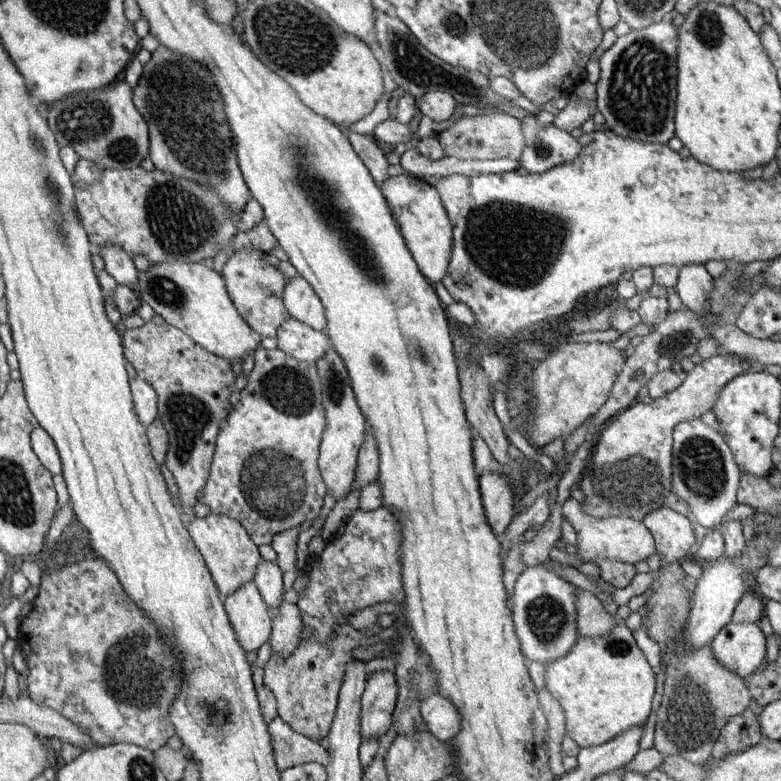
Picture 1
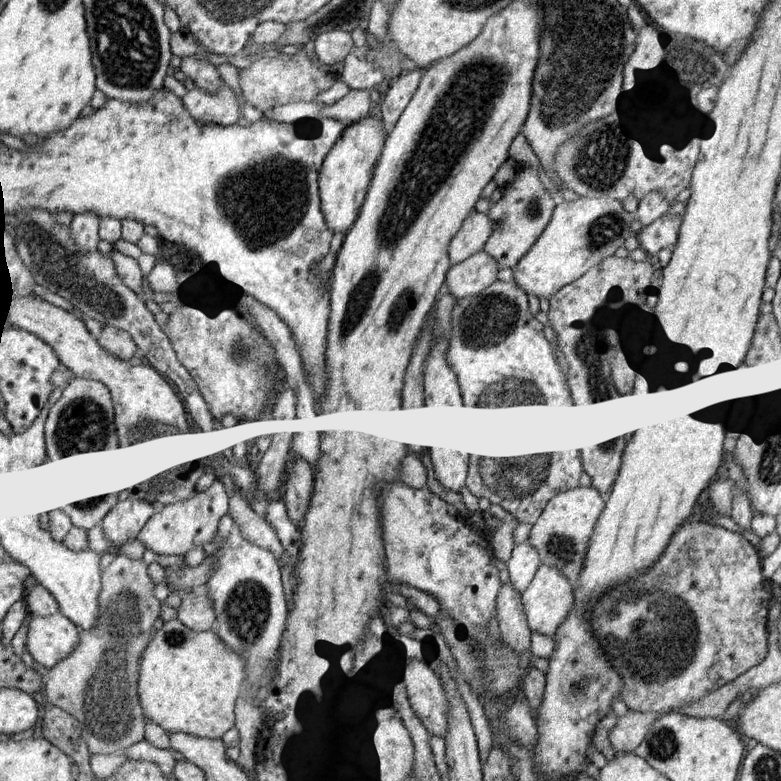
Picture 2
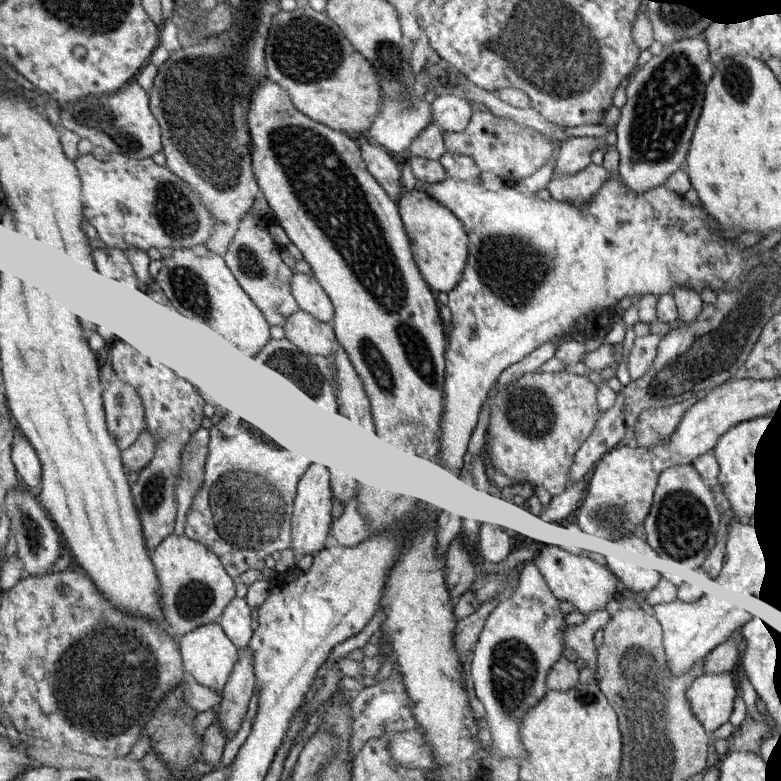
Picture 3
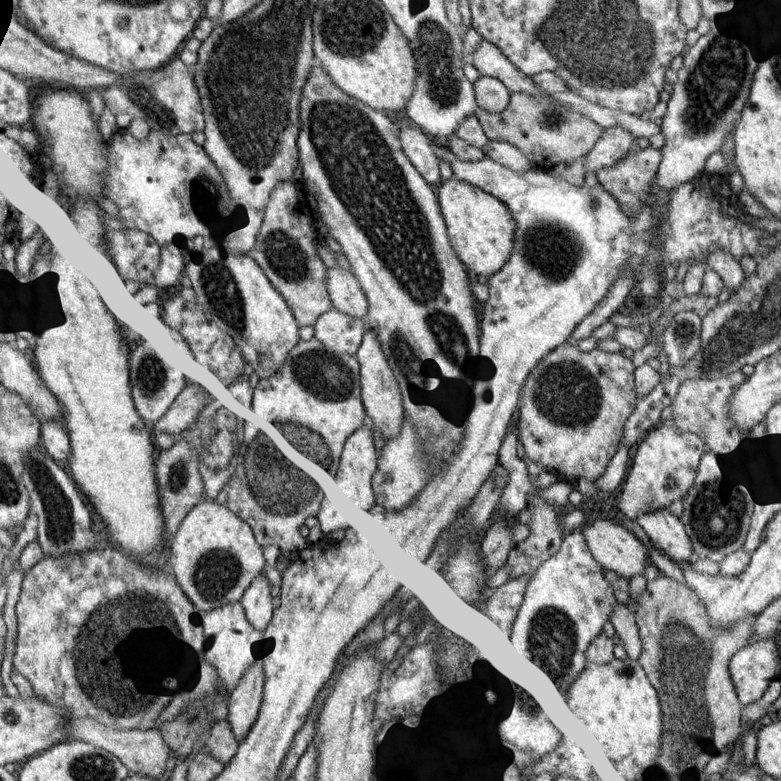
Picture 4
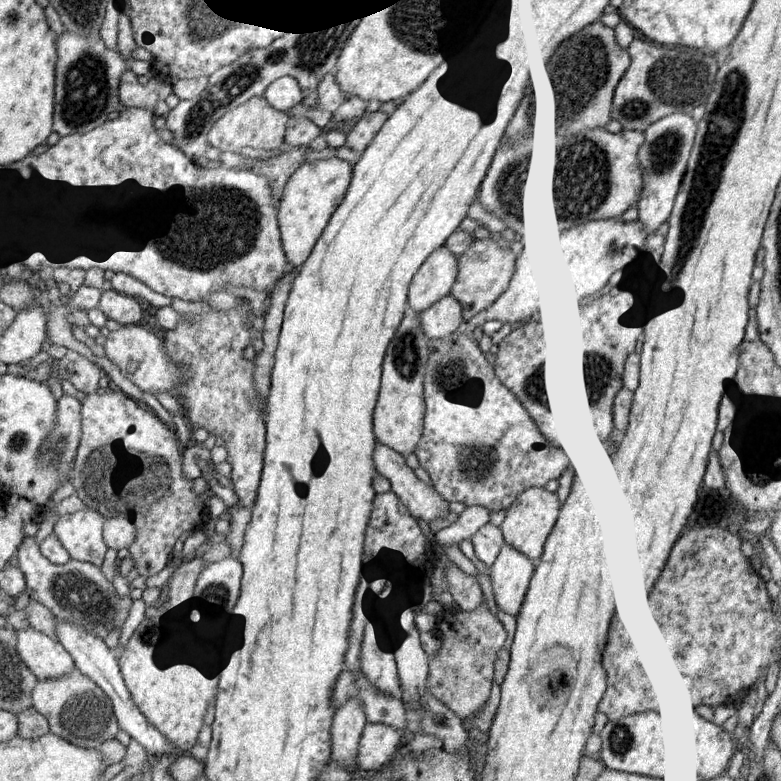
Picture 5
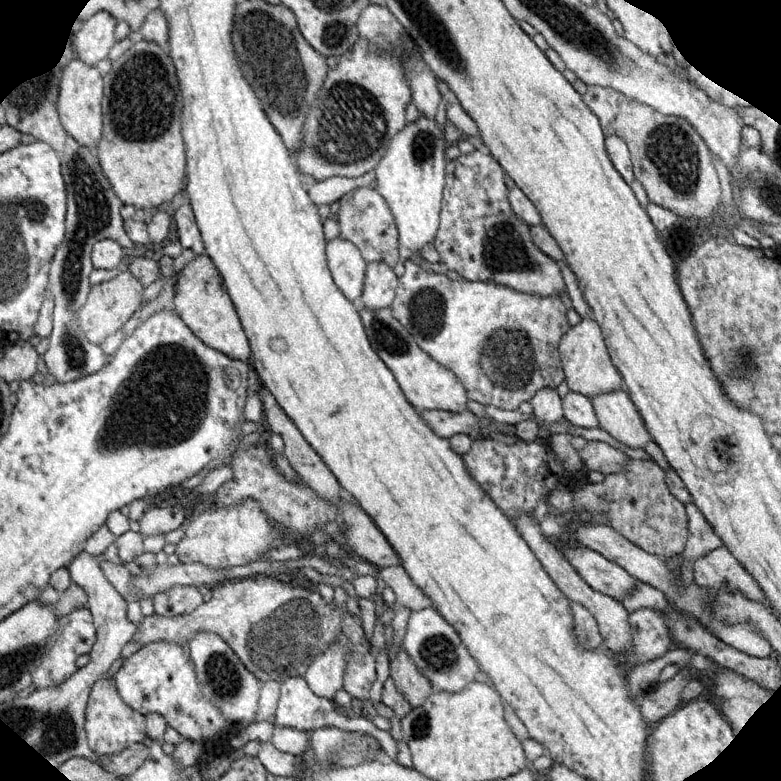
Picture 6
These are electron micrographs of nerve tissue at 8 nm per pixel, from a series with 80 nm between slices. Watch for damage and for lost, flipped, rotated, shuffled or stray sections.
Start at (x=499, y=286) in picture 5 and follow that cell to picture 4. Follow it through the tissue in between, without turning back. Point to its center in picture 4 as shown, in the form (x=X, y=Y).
(x=285, y=250)

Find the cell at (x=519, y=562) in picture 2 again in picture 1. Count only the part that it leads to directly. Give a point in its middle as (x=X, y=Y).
(x=269, y=580)

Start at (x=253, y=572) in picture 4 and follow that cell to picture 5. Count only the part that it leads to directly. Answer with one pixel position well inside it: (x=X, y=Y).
(x=527, y=521)

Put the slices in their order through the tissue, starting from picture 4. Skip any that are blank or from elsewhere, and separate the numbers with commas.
4, 3, 2, 1, 6, 5

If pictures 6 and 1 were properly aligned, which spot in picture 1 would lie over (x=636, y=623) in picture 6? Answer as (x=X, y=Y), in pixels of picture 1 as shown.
(x=398, y=750)

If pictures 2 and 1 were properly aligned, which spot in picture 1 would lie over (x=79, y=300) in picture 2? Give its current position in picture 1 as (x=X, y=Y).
(x=700, y=341)

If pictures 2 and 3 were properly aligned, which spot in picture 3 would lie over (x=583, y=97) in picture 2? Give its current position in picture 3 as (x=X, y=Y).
(x=199, y=155)

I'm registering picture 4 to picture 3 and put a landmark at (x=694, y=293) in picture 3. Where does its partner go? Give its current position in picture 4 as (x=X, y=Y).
(x=738, y=271)

